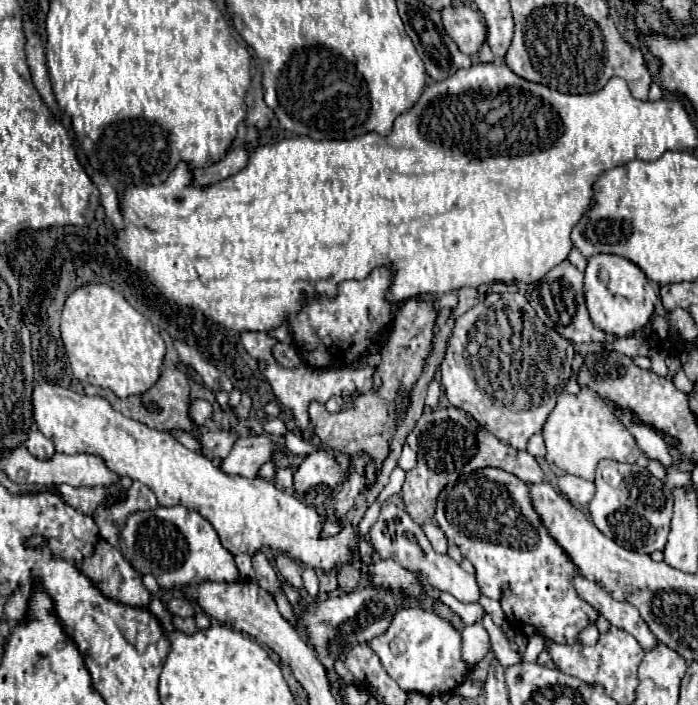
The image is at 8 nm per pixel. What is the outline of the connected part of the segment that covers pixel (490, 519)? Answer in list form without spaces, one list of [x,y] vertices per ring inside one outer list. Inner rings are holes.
[[[481,468],[471,472],[469,480],[463,480],[463,488],[449,484],[437,498],[435,520],[447,540],[457,544],[475,566],[481,594],[501,602],[515,632],[523,636],[541,634],[557,644],[575,644],[581,630],[593,626],[599,618],[599,612],[581,600],[573,588],[573,578],[579,576],[577,566],[549,536],[531,504],[529,486],[515,474],[501,468]],[[503,584],[509,586],[507,594],[501,590]]]

